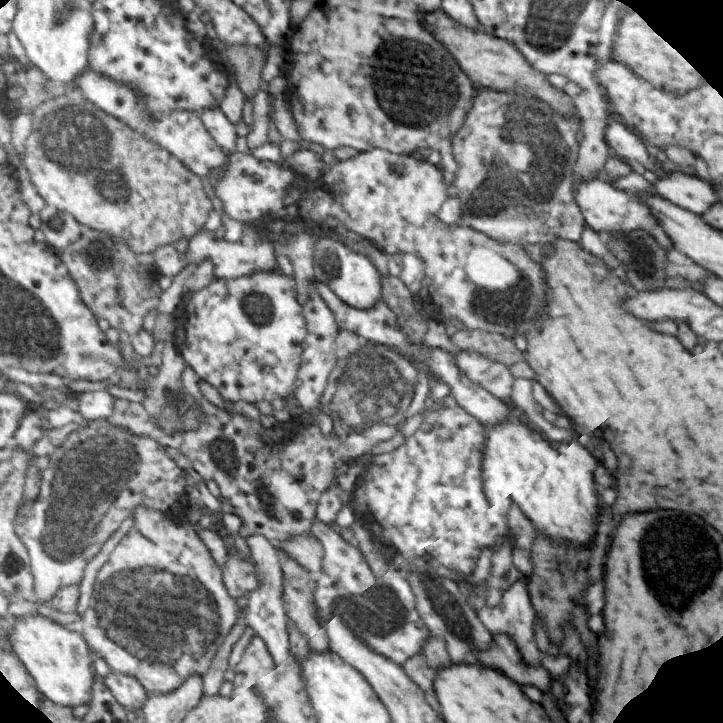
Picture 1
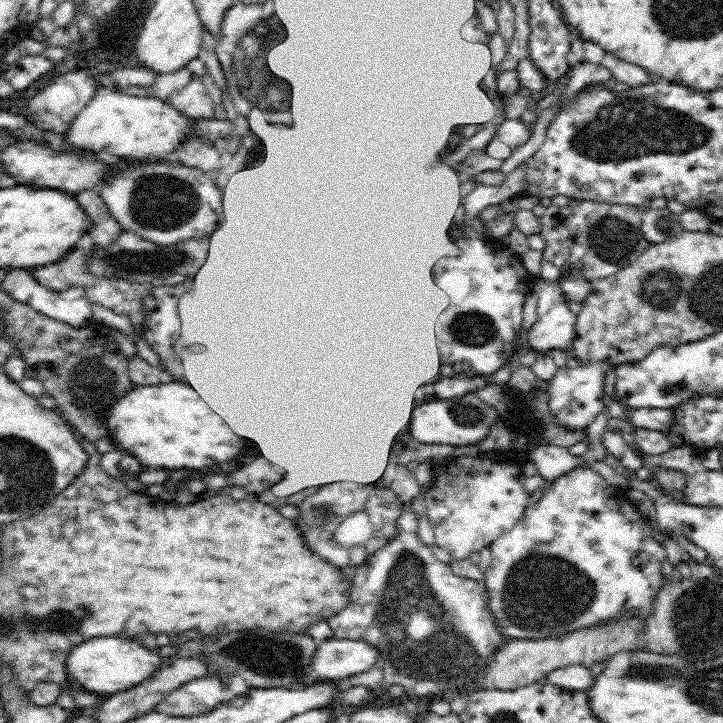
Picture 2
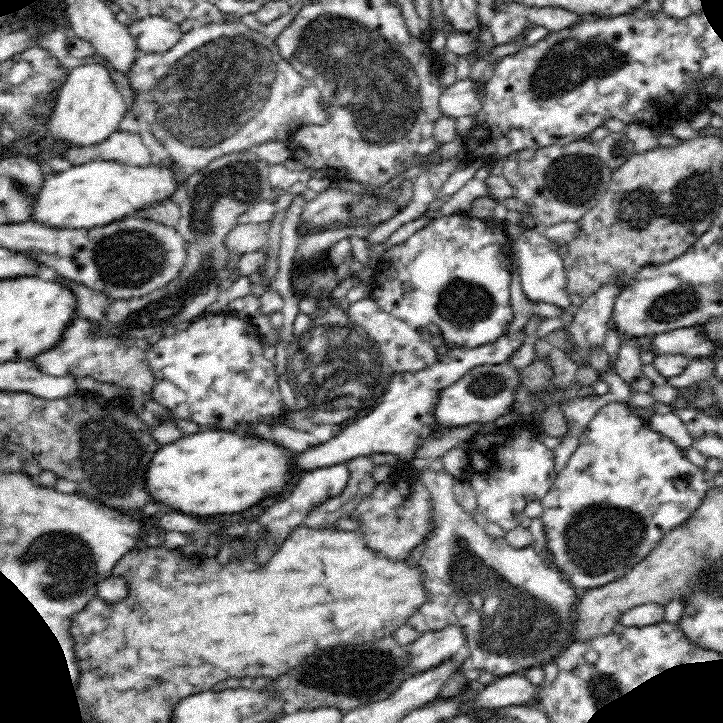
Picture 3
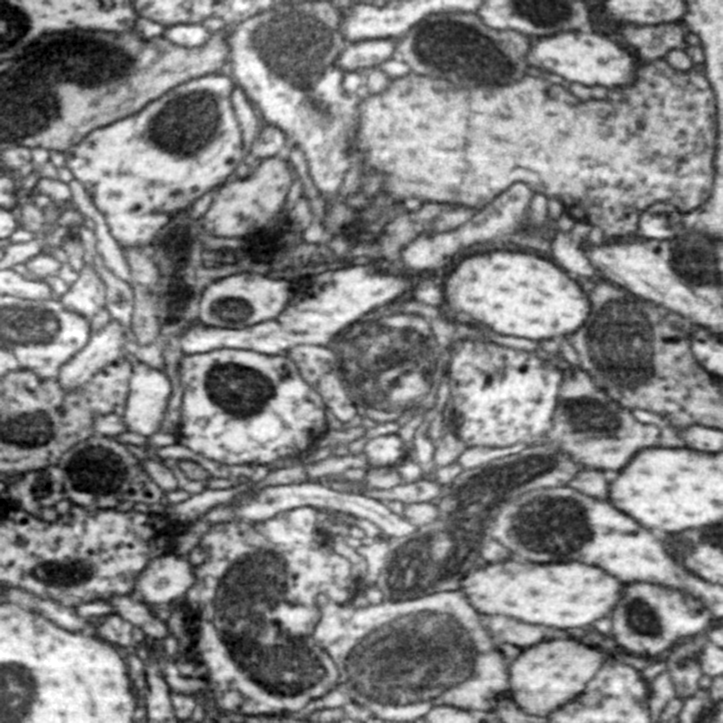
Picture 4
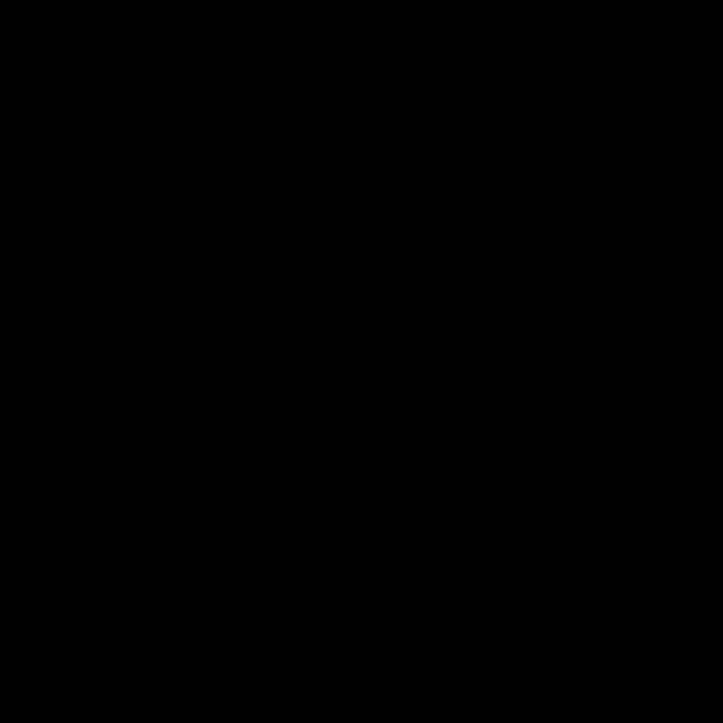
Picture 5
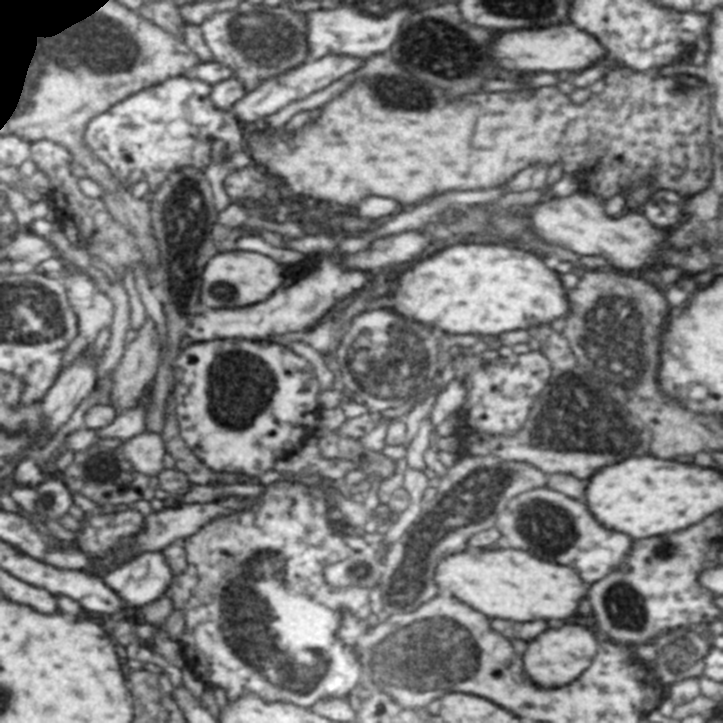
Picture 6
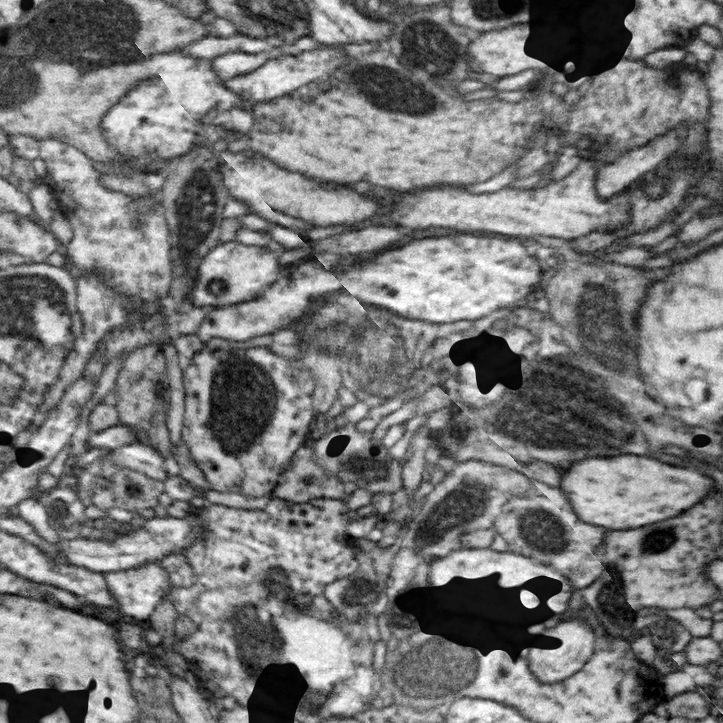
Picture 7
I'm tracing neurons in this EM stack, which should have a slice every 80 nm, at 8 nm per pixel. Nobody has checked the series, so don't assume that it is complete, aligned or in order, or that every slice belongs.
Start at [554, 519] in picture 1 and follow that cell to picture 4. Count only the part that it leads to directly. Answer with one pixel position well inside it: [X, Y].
[519, 295]

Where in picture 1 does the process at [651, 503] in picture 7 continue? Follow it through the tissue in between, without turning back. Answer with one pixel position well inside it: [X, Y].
[490, 715]

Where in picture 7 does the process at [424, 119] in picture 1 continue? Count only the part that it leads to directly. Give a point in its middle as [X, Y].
[173, 114]

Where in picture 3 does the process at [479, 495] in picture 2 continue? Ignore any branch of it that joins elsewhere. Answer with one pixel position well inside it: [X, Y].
[509, 468]

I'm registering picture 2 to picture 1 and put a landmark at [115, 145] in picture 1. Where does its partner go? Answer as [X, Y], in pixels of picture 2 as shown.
[685, 320]

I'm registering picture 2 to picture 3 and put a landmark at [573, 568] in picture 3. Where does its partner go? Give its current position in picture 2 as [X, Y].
[511, 616]

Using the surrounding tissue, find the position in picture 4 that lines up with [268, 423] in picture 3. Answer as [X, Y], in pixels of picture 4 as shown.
[473, 333]

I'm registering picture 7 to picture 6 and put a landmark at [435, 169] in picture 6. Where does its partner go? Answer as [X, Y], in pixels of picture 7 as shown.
[430, 168]

